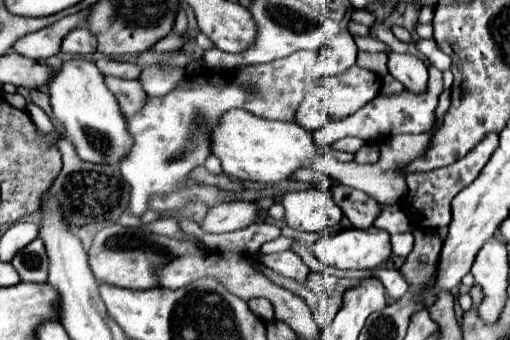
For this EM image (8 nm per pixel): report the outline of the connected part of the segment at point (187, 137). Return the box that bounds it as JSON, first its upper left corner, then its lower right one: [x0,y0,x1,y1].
[119,52,307,218]

